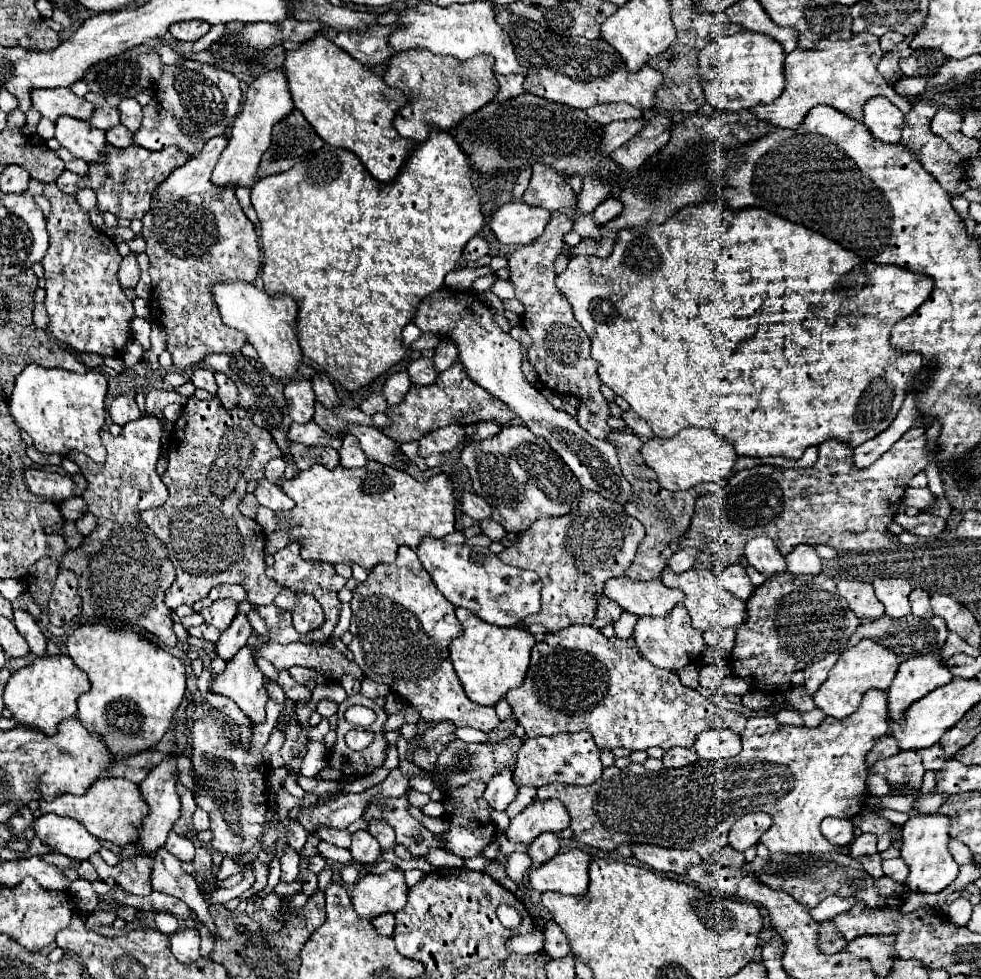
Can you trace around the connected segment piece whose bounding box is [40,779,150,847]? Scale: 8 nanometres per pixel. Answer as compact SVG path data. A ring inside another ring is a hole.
M98 779L84 795L58 795L56 801L46 803L40 801L42 813L56 813L60 817L70 817L82 823L90 835L102 841L110 841L114 845L126 845L140 837L142 819L148 815L148 805L136 783L128 779Z

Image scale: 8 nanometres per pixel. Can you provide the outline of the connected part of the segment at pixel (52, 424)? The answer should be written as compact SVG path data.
M30 365L18 375L8 407L16 425L32 437L38 451L58 453L62 457L70 451L82 451L94 463L104 463L106 449L100 441L100 431L106 421L106 393L108 381L98 371L78 375L66 369Z

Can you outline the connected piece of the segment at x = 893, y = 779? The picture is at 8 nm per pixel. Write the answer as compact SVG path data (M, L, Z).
M900 751L898 755L878 761L870 773L882 773L888 783L894 785L912 785L914 789L920 787L924 767L920 763L920 757L914 751Z

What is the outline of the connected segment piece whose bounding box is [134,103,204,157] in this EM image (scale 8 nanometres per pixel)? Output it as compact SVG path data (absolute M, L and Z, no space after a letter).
M158 103L144 107L142 127L134 133L134 143L150 151L160 151L164 147L178 145L190 157L196 157L204 147L204 141L196 141L190 135L184 135L174 115L164 111Z

